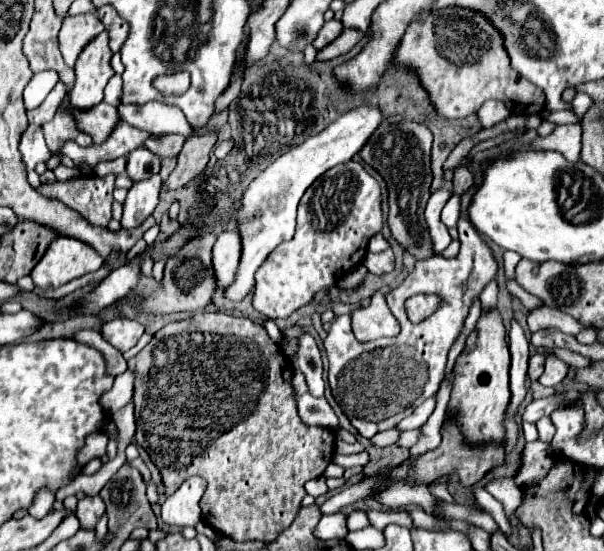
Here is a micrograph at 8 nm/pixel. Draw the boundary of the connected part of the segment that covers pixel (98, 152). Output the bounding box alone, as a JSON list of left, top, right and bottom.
[53,122,151,168]

